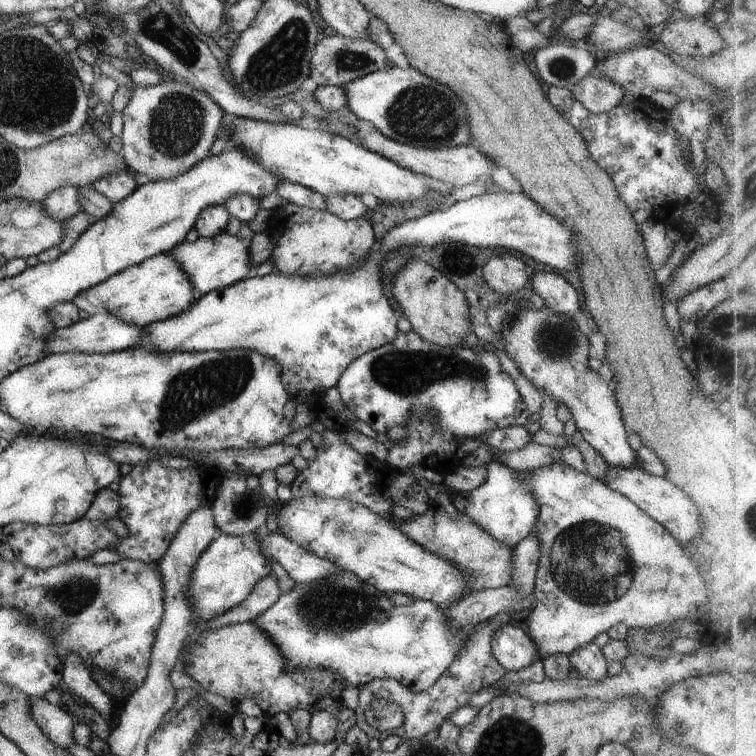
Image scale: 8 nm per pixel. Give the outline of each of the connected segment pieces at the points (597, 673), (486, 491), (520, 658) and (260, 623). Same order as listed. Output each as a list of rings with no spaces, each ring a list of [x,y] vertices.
[[[592,642],[577,648],[568,656],[571,666],[578,670],[580,677],[602,680],[607,675],[606,666],[609,662],[601,649]]]
[[[498,460],[486,466],[487,478],[484,484],[473,488],[464,495],[468,515],[482,530],[492,535],[492,538],[504,543],[512,549],[530,532],[536,522],[539,510],[535,496],[527,489],[523,476],[513,468]]]
[[[510,623],[493,632],[491,653],[507,671],[519,671],[542,659],[531,636]]]
[[[336,571],[308,585],[296,583],[252,622],[269,635],[287,661],[298,668],[332,671],[345,687],[358,688],[374,679],[396,679],[416,693],[428,690],[444,674],[473,633],[473,630],[452,627],[432,601],[417,599],[410,605],[394,605],[389,596],[350,571]]]

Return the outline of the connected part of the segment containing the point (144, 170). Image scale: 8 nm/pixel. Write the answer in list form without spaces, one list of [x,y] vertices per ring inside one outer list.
[[[166,77],[153,87],[133,86],[133,95],[122,111],[123,131],[121,136],[121,156],[129,172],[132,172],[139,183],[154,181],[171,181],[178,175],[191,169],[198,162],[209,156],[214,141],[224,130],[223,110],[206,94]]]

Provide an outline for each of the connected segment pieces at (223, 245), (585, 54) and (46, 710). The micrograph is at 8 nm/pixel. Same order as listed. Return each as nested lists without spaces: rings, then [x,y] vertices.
[[[226,231],[212,238],[198,237],[194,242],[184,241],[174,246],[166,254],[170,255],[188,275],[196,294],[208,294],[213,290],[223,289],[235,282],[248,278],[247,274],[255,272],[256,266],[249,255],[249,241],[229,235]]]
[[[554,42],[534,52],[539,81],[568,91],[591,74],[599,56],[583,44]]]
[[[44,697],[33,698],[31,715],[50,742],[66,750],[75,743],[72,729],[77,721],[62,706],[48,703]]]

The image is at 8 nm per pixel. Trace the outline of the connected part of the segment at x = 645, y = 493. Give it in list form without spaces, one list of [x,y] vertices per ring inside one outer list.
[[[609,465],[607,478],[602,479],[612,490],[619,492],[622,496],[629,498],[640,510],[643,510],[650,518],[656,519],[678,540],[692,540],[696,534],[701,533],[704,522],[695,502],[675,484],[664,477],[655,477],[644,472],[636,465],[622,468]]]

